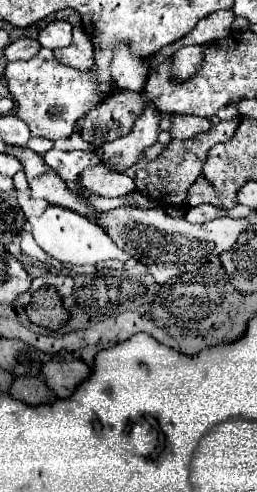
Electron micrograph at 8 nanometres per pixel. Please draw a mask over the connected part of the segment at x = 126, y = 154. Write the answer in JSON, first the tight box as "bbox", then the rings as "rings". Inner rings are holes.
{"bbox":[97,97,161,173],"rings":[[[145,97],[145,109],[141,117],[135,121],[131,133],[97,149],[101,161],[123,173],[141,157],[141,153],[147,147],[151,147],[157,141],[161,133],[159,123],[161,123],[161,111],[153,105],[151,99]]]}

